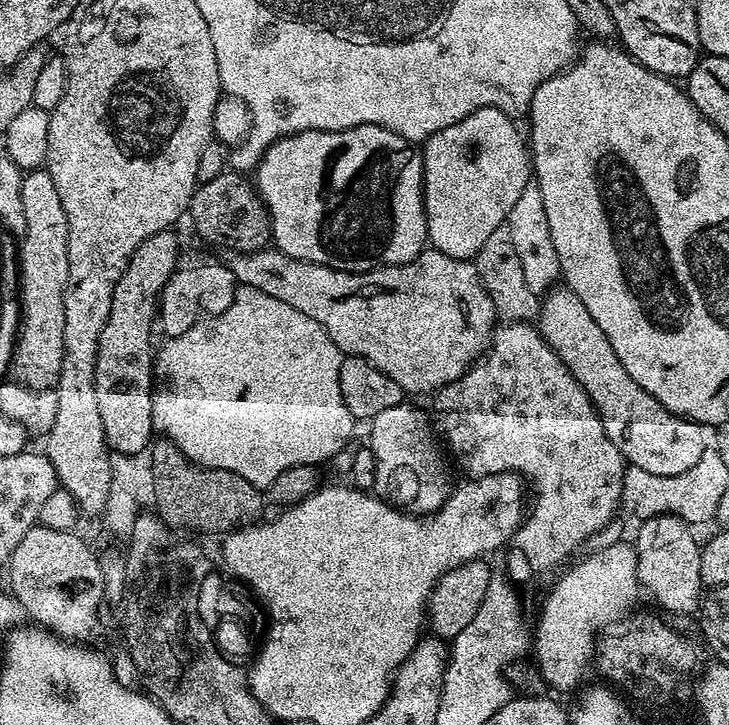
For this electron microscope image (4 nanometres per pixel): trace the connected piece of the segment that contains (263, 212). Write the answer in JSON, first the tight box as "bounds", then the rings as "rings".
{"bounds":[187,170,270,253],"rings":[[[225,170],[218,178],[200,184],[188,204],[187,219],[192,219],[192,228],[204,244],[212,248],[229,248],[229,253],[259,252],[270,240],[268,210],[260,199],[255,183],[243,180],[236,170]]]}

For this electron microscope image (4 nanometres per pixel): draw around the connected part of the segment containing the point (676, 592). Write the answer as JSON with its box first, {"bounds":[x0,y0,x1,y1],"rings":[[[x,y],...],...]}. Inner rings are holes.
{"bounds":[634,514,703,615],"rings":[[[671,514],[654,516],[643,521],[634,539],[639,582],[666,610],[676,614],[695,615],[703,604],[701,582],[701,545],[692,536],[689,525]]]}

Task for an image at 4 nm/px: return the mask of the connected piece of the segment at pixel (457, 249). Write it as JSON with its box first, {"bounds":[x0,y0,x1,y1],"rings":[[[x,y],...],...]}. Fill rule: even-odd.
{"bounds":[422,108,533,260],"rings":[[[479,108],[466,118],[429,136],[422,144],[424,158],[424,209],[428,244],[450,258],[472,260],[494,230],[506,224],[514,202],[533,179],[532,157],[526,136],[516,129],[517,121],[497,108]]]}

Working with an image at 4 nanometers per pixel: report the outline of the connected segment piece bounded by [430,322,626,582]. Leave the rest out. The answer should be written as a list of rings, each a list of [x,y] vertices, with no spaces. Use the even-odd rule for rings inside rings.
[[[505,323],[497,327],[483,357],[457,380],[435,393],[431,400],[430,412],[435,427],[446,448],[448,443],[447,451],[456,455],[457,462],[468,471],[469,477],[515,472],[530,482],[530,507],[507,549],[507,575],[513,581],[544,576],[559,564],[567,565],[573,559],[571,556],[595,532],[602,531],[621,507],[625,458],[607,437],[586,390],[544,341],[544,335],[535,323]]]

